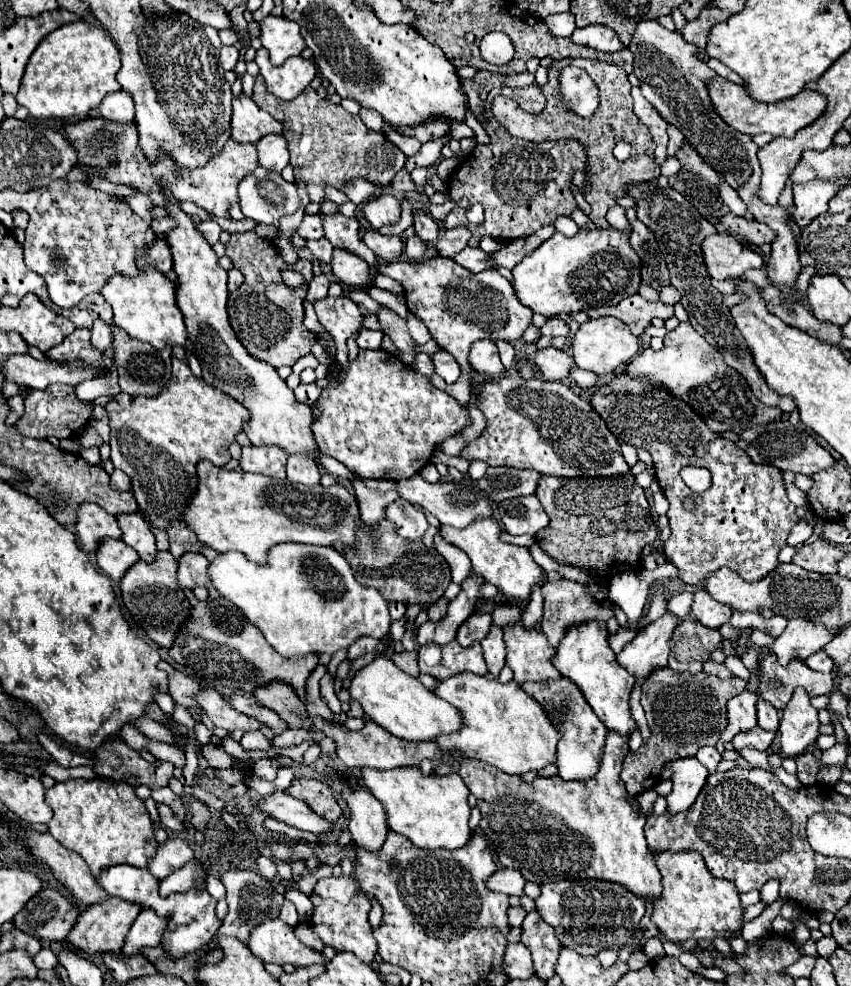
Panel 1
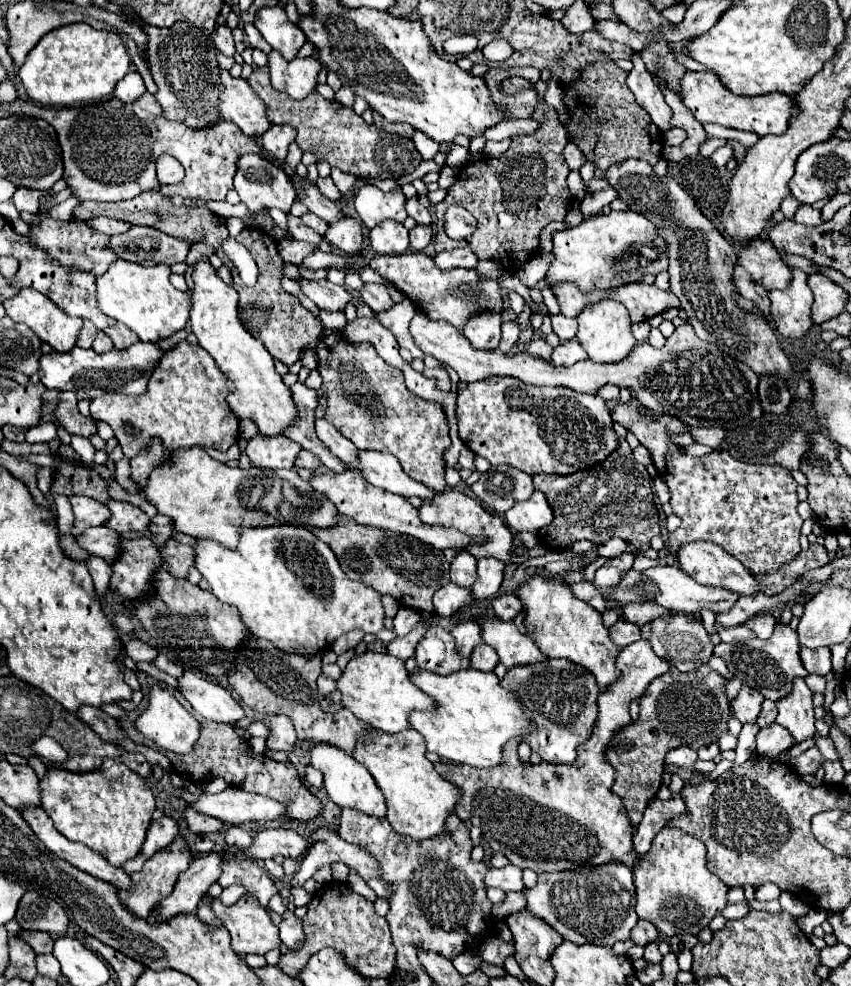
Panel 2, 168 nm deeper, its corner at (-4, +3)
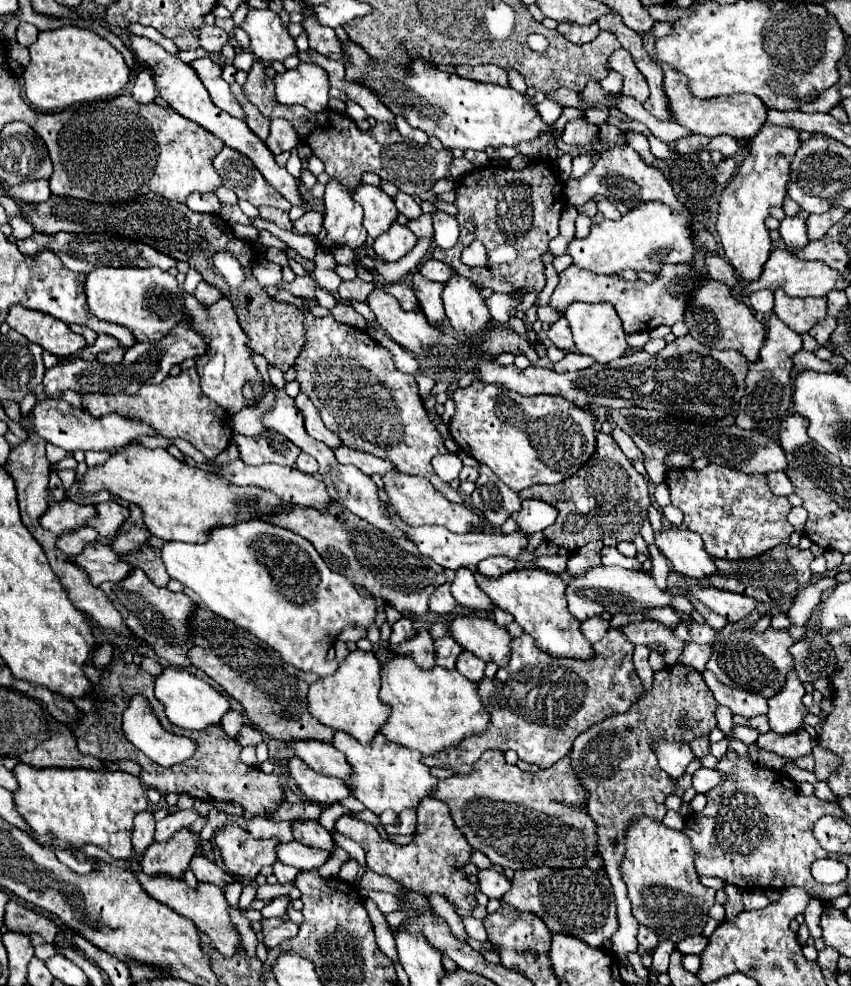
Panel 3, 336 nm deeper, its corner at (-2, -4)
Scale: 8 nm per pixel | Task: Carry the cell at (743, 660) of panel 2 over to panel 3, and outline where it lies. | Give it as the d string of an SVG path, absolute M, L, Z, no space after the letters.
M750 627L738 629L726 639L712 645L712 655L706 663L706 669L712 671L718 677L718 681L722 681L724 685L744 689L770 699L784 687L786 673L794 669L794 661L788 651L792 643L794 639L790 637L788 629L768 627L764 633L756 633Z

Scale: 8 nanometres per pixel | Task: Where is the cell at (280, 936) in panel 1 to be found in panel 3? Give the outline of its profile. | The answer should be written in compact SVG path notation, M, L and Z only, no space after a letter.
M142 869L134 871L134 875L138 877L140 885L144 887L144 891L154 897L156 901L168 905L172 911L176 911L178 915L190 919L194 923L194 927L206 935L212 943L212 947L216 947L216 951L224 953L226 955L232 955L236 953L236 945L240 943L240 935L238 931L234 929L234 925L230 923L230 917L228 917L228 903L224 899L224 893L220 887L216 885L208 885L208 883L200 883L198 881L198 887L196 889L190 889L186 885L184 879L174 879L174 877L168 877L168 875L146 875Z

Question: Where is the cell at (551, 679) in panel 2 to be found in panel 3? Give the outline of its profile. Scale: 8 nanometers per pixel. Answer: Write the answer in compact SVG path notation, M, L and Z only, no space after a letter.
M608 629L608 633L592 645L594 657L588 661L582 659L560 659L552 657L550 653L536 647L534 639L528 635L520 635L510 641L510 659L504 667L498 669L494 679L480 679L478 681L478 697L486 711L490 713L490 725L482 735L472 735L460 741L456 747L448 751L440 751L434 755L422 755L420 761L428 767L452 767L454 773L468 773L472 763L488 749L500 749L500 751L516 751L518 757L526 763L536 763L538 767L554 765L558 759L562 759L568 749L572 749L574 739L590 729L594 723L604 721L610 715L618 715L630 709L630 705L644 693L644 685L640 677L636 675L636 669L632 665L632 653L634 645L622 637L620 629Z

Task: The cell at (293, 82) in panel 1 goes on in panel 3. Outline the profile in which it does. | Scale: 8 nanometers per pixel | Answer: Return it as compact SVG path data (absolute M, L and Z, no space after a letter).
M300 63L296 69L288 69L276 75L274 81L280 103L302 105L312 113L322 113L328 109L328 73L316 63Z

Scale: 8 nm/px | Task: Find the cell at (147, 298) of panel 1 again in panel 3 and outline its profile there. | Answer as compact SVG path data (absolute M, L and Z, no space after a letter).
M98 267L86 275L84 291L96 317L128 327L138 341L154 341L184 321L184 295L176 277L156 267Z

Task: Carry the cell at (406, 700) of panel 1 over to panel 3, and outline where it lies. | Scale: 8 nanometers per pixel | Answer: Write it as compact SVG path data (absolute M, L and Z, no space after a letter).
M352 651L330 677L322 677L308 687L308 711L320 723L352 735L360 743L372 741L380 725L388 719L388 707L378 699L380 689L380 661L370 651Z

